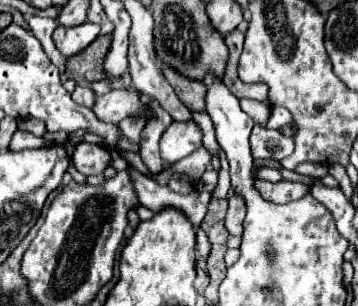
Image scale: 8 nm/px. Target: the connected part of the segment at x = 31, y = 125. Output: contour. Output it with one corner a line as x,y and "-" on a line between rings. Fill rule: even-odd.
22,119
20,123
18,123
18,129
22,129
22,131
28,131
28,133
32,133
32,135
36,135
36,137
42,137
44,135
44,123
40,121
40,119

